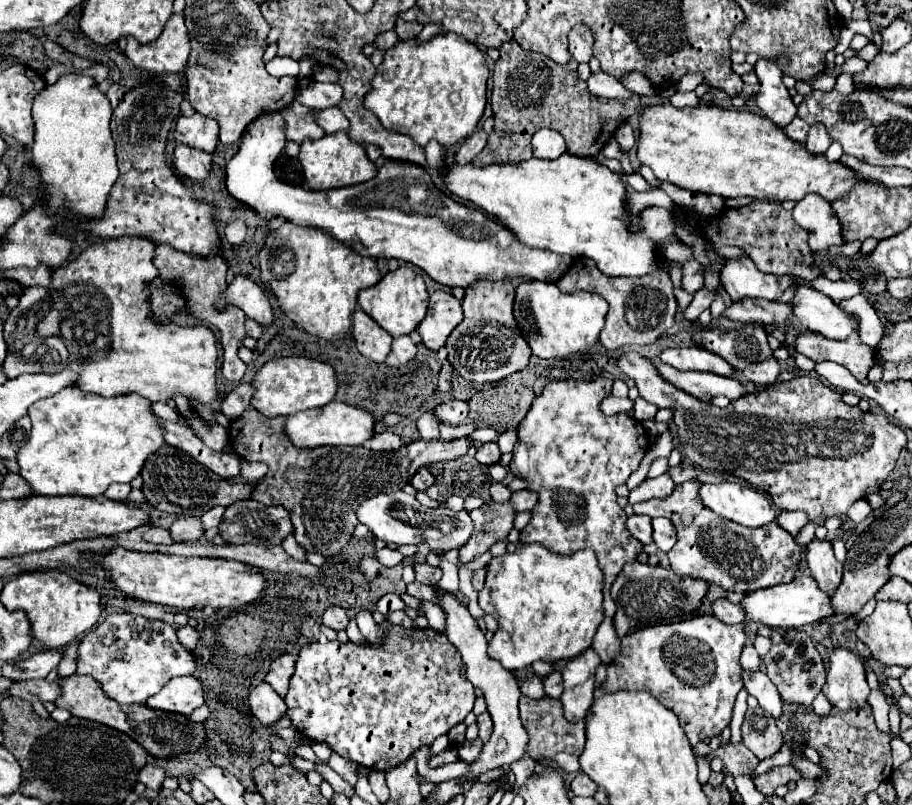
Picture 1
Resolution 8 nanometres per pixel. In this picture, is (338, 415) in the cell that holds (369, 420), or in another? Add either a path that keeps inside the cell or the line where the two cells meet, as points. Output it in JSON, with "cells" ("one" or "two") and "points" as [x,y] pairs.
{"cells":"one","points":[[350,411]]}

